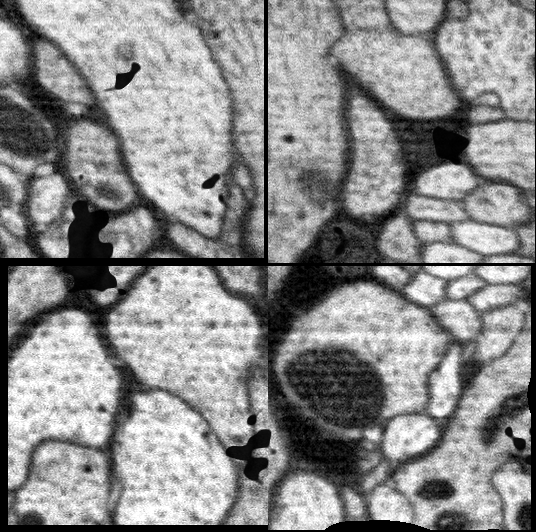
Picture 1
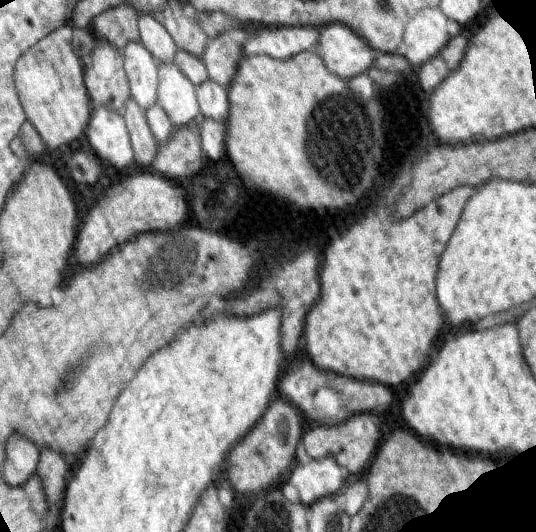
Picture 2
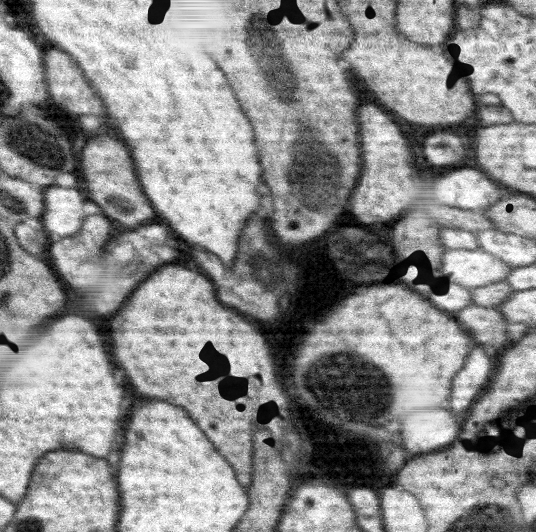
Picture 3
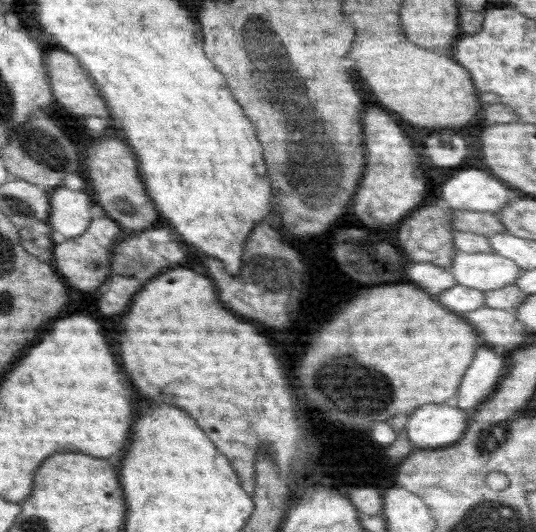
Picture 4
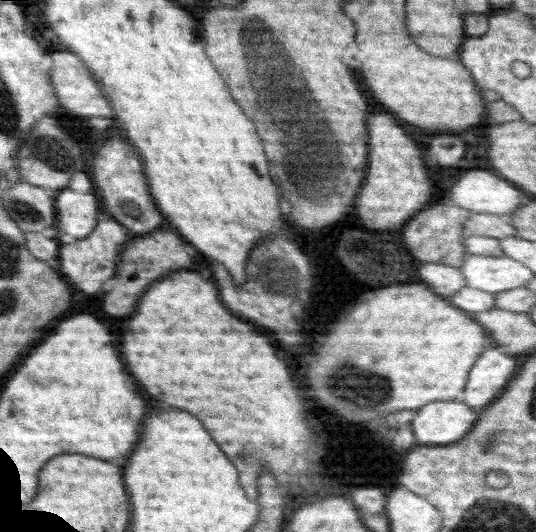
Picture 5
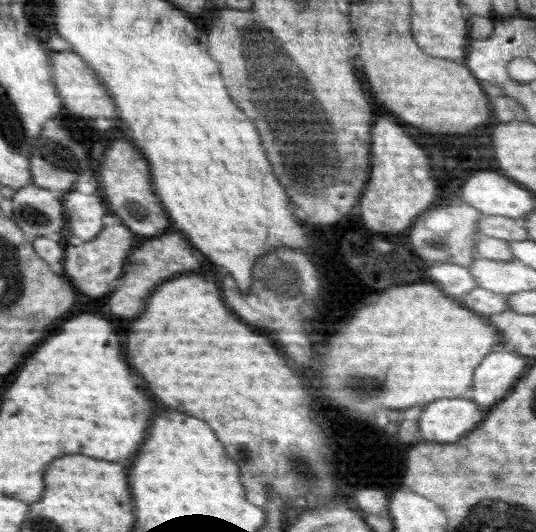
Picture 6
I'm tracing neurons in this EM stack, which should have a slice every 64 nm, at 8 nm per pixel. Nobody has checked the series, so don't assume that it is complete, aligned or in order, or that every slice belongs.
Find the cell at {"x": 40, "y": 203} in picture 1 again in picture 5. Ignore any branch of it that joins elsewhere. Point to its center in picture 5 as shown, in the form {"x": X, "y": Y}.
{"x": 76, "y": 213}

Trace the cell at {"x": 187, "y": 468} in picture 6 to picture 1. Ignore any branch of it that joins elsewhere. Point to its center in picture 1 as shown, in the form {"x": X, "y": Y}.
{"x": 177, "y": 481}

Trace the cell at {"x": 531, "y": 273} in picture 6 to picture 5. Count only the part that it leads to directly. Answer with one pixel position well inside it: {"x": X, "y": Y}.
{"x": 494, "y": 274}

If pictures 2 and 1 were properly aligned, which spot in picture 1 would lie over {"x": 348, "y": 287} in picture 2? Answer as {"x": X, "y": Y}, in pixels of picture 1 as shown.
{"x": 219, "y": 320}

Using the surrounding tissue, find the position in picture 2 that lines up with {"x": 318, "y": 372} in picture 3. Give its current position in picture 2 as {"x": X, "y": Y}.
{"x": 338, "y": 172}

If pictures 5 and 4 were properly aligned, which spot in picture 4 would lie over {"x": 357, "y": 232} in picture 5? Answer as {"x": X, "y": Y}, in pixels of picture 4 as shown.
{"x": 357, "y": 232}

